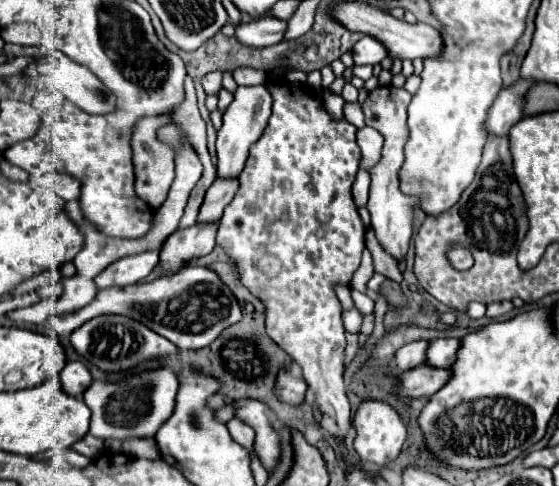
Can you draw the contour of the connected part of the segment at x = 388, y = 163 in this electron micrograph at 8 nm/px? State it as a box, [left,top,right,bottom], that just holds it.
[362,86,418,262]

